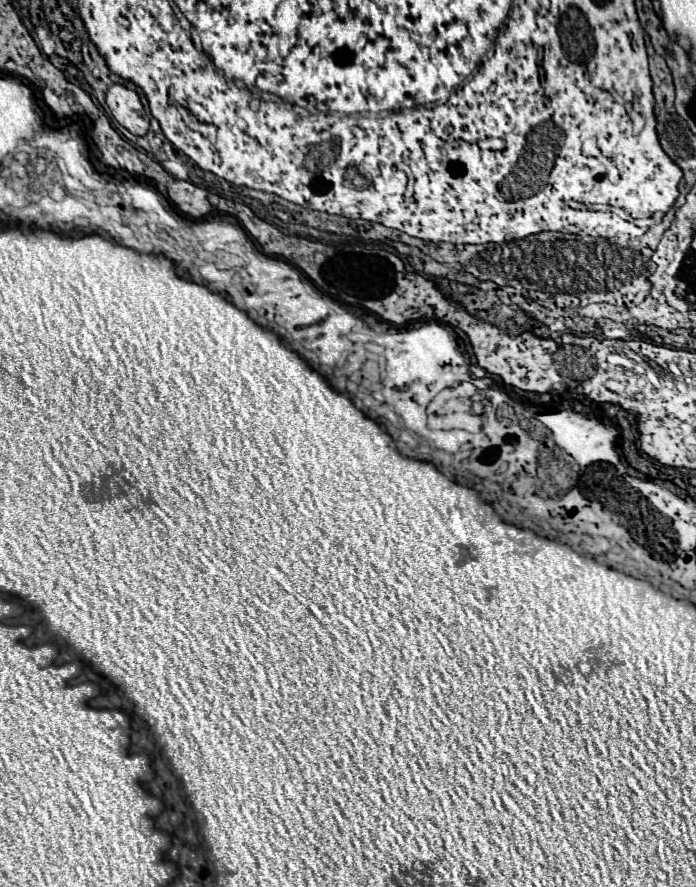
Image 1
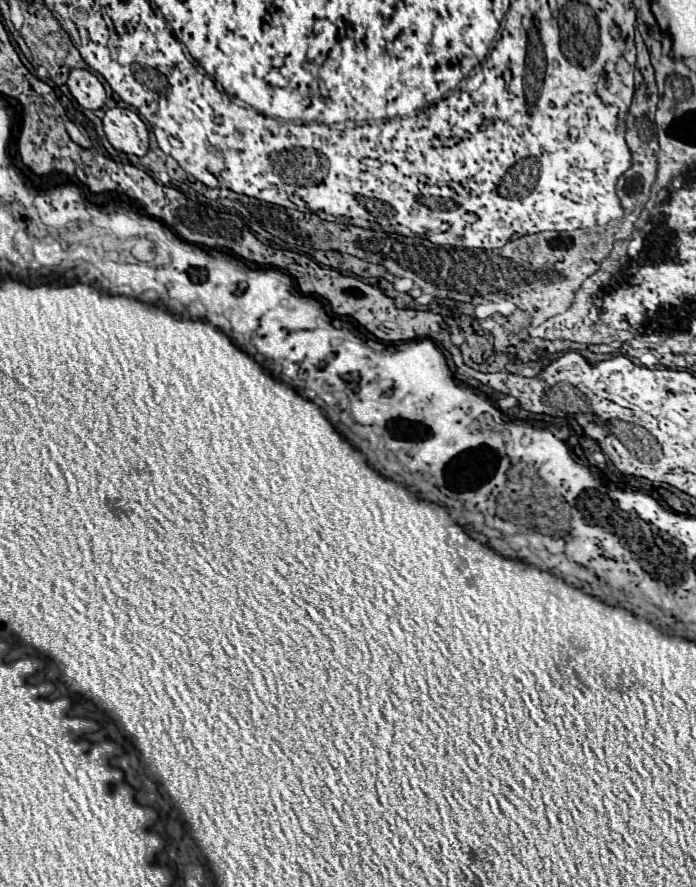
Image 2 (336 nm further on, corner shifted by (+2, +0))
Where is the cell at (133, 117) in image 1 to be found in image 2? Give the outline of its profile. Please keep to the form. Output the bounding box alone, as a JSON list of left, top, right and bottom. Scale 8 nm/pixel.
[104,108,148,156]

